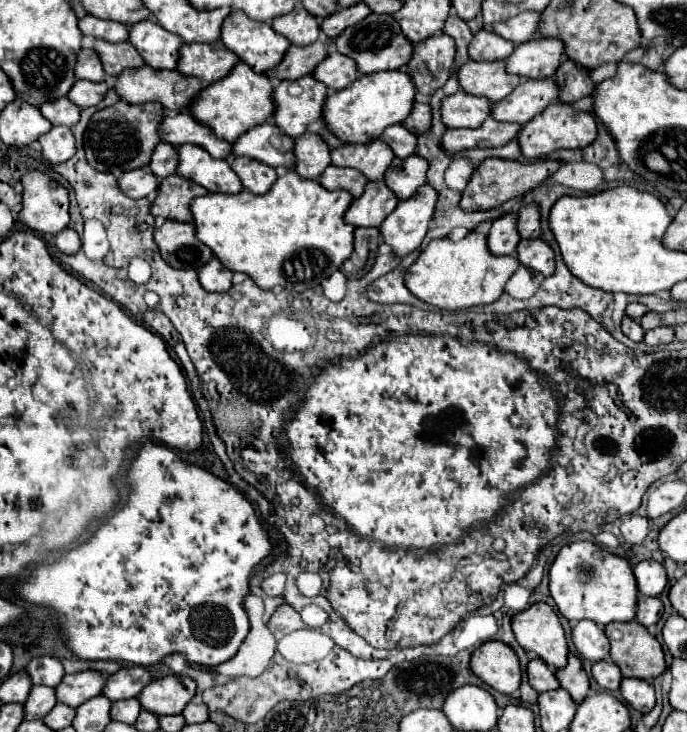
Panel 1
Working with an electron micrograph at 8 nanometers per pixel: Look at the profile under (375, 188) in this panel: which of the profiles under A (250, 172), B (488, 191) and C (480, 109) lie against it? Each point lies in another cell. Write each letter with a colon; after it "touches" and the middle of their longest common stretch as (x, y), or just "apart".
A: apart
B: apart
C: apart

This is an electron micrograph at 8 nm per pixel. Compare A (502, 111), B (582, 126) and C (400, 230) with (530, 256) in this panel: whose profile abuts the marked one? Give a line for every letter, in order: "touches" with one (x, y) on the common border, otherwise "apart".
A: apart
B: apart
C: apart

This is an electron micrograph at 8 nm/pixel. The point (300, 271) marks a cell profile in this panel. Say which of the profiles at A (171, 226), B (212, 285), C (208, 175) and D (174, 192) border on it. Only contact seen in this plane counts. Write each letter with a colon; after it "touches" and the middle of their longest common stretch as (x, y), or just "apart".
A: touches (201, 241)
B: touches (223, 265)
C: touches (226, 193)
D: touches (189, 205)

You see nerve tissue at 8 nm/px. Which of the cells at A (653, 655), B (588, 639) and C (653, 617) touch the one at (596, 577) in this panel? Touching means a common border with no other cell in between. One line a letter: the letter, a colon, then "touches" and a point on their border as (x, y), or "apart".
A: touches (619, 621)
B: touches (588, 619)
C: touches (636, 606)

